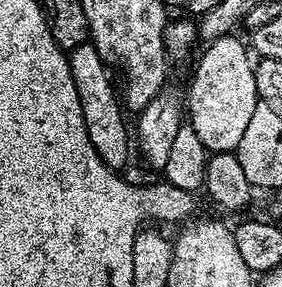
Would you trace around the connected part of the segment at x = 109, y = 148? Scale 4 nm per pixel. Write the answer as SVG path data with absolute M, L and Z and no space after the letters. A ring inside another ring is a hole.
M88 40L73 48L68 54L68 63L74 76L74 88L78 88L78 104L82 106L82 120L86 120L86 136L90 136L94 152L98 152L98 156L111 170L123 171L123 166L128 162L130 126L129 123L128 126L124 123L125 111L122 109L117 87L116 90L112 87L112 78L108 75L109 63L104 61L98 48Z

